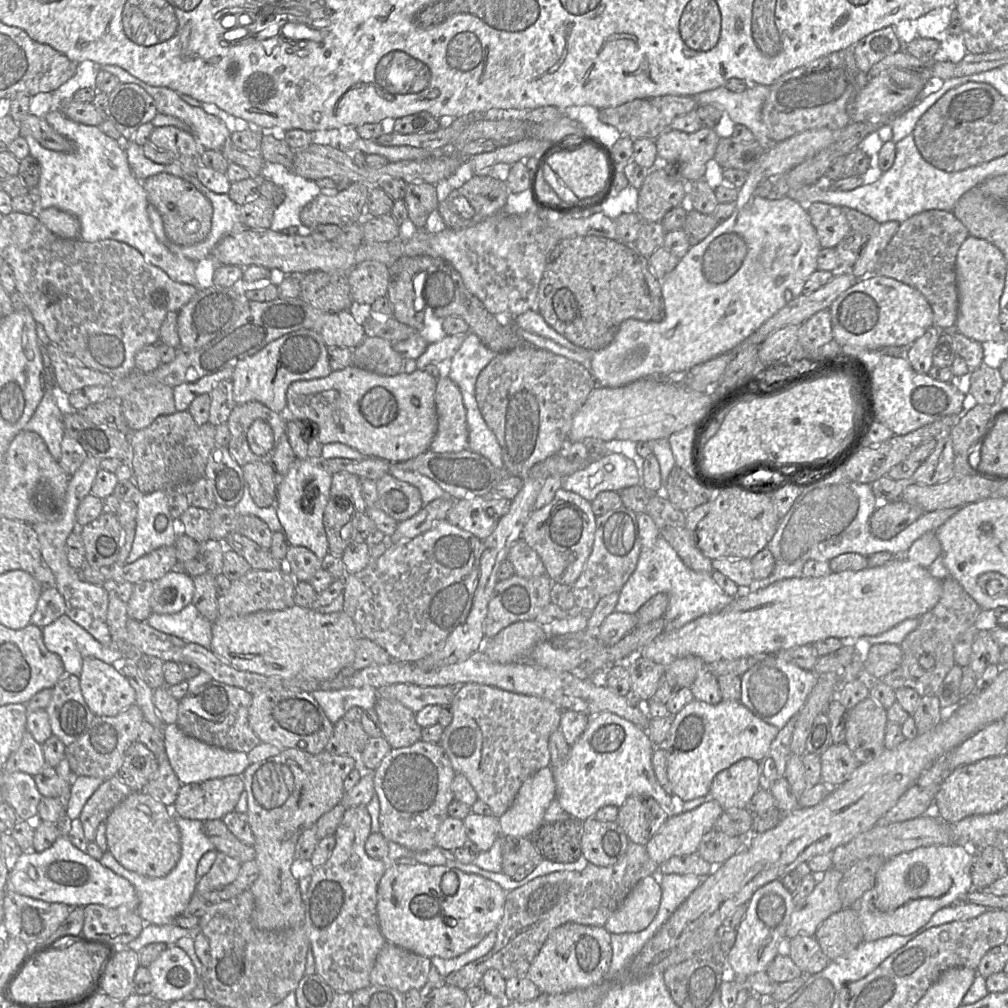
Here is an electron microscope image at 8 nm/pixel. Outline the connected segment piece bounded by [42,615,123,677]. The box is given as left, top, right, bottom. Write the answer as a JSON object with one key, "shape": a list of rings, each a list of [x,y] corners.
{"shape":[[[66,615],[43,627],[42,634],[46,648],[61,658],[67,675],[79,677],[85,658],[116,666],[123,657],[117,648],[102,645]]]}

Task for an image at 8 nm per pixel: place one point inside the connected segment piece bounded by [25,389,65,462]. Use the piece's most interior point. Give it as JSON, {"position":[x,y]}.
{"position":[46,421]}

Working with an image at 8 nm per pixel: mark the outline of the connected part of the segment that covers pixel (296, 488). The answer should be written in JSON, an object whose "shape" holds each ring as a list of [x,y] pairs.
{"shape":[[[297,458],[276,488],[277,516],[288,544],[306,547],[321,560],[329,553],[323,515],[331,498],[332,475],[321,467],[320,460]]]}

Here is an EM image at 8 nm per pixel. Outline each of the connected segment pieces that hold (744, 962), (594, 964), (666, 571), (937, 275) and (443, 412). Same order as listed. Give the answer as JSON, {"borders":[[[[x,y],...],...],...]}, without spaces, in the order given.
{"borders":[[[[780,879],[772,880],[754,892],[736,930],[735,943],[727,954],[727,964],[736,976],[735,981],[742,982],[751,974],[767,970],[782,950],[795,904],[793,893],[785,888]]],[[[566,923],[554,929],[530,965],[526,977],[543,994],[560,994],[599,984],[609,976],[610,933],[604,927]]],[[[661,535],[652,547],[642,547],[636,569],[620,590],[619,600],[614,611],[635,614],[648,600],[659,593],[666,593],[669,596],[669,605],[662,617],[665,621],[664,631],[680,629],[701,616],[720,611],[727,607],[735,598],[725,594],[713,581],[711,574],[696,572],[688,568],[670,543]]],[[[929,210],[916,214],[900,223],[872,275],[893,278],[917,289],[931,306],[934,327],[954,328],[958,312],[956,258],[959,248],[969,236],[967,228],[952,212]]],[[[439,377],[435,392],[437,432],[429,450],[436,453],[468,449],[466,408],[459,387],[449,377]]]]}

